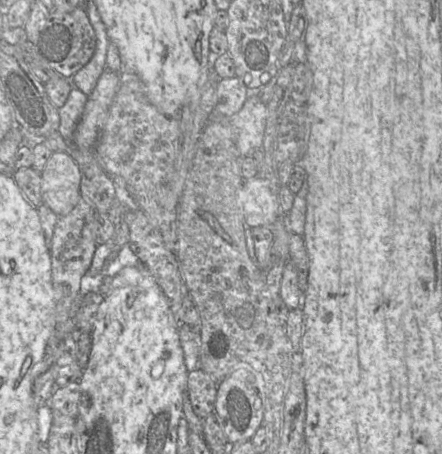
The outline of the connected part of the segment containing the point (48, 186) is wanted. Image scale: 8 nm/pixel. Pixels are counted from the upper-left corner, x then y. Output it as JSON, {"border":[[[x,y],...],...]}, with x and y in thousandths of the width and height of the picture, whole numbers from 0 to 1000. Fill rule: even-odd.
{"border":[[[118,335],[93,390],[95,449],[133,478],[158,469],[183,432],[176,359],[147,335]]]}

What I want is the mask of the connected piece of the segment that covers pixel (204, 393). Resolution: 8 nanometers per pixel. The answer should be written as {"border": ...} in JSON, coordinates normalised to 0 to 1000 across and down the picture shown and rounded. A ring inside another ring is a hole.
{"border":[[[457,813],[425,822],[423,866],[441,912],[464,923],[484,907],[493,841]]]}

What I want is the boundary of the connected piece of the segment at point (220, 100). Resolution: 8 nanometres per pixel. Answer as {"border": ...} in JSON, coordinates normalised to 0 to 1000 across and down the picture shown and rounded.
{"border":[[[538,170],[498,172],[489,185],[493,258],[523,260],[538,249],[559,218],[559,194]]]}

